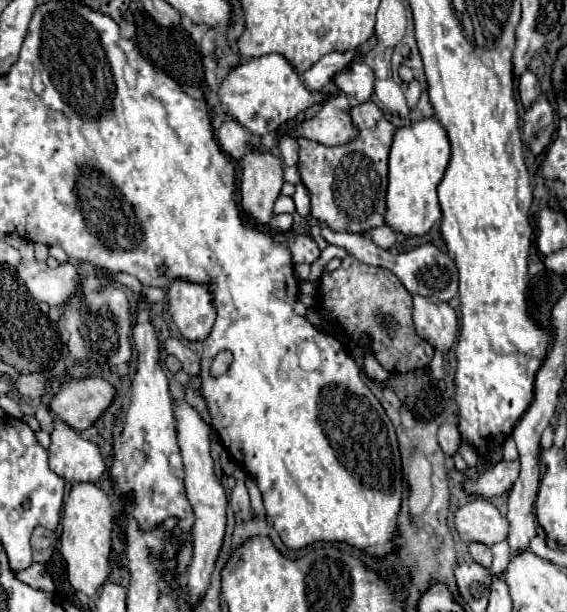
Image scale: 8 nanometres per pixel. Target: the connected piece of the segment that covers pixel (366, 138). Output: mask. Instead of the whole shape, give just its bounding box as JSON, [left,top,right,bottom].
[298,101,396,235]

